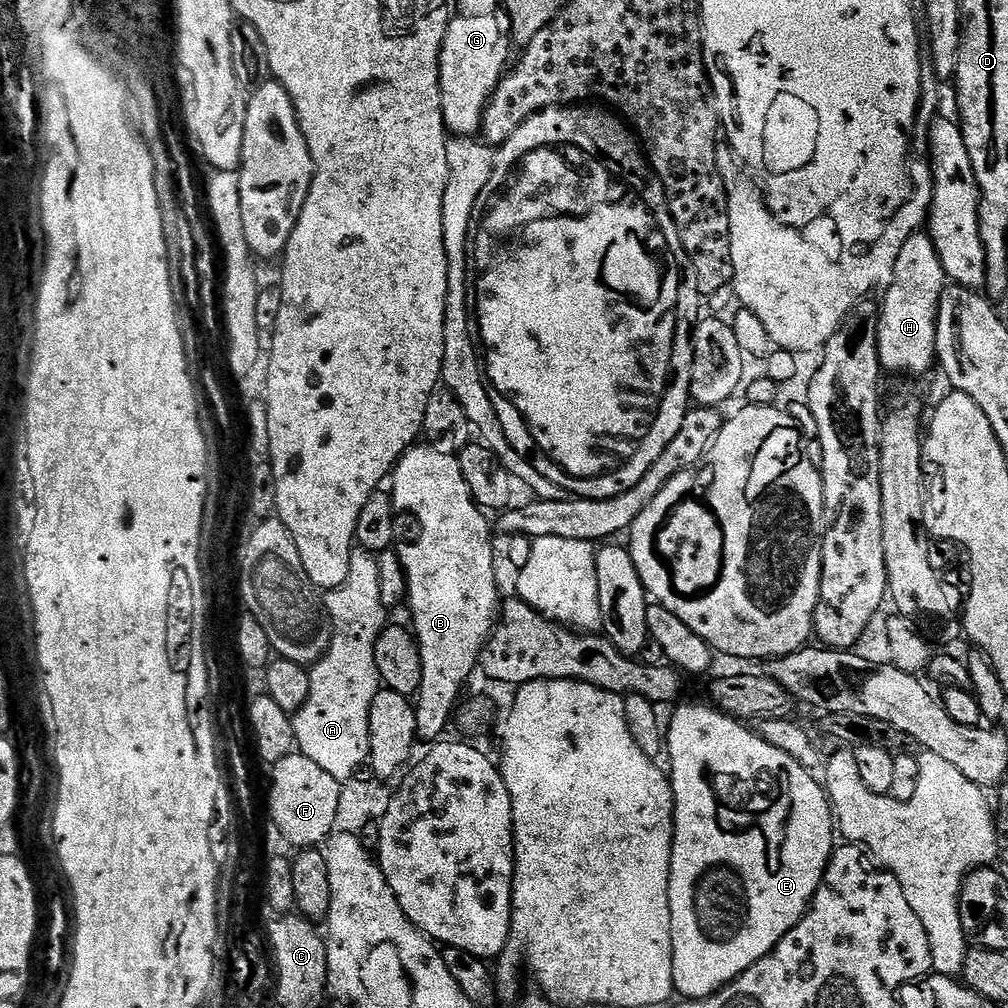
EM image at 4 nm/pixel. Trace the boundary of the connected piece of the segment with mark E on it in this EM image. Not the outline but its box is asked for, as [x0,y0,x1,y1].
[666,704,834,1000]

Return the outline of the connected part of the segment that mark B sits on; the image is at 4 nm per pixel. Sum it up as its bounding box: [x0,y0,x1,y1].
[390,446,502,742]

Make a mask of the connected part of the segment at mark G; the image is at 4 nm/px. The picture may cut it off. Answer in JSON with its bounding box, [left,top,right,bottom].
[440,6,514,138]

